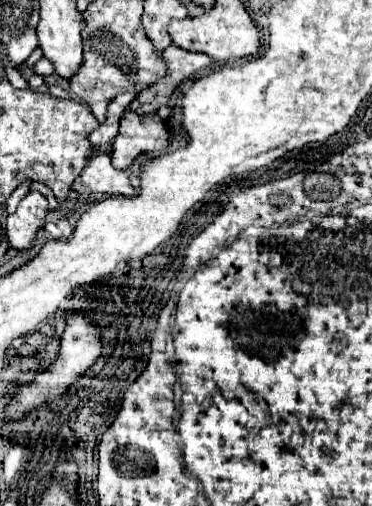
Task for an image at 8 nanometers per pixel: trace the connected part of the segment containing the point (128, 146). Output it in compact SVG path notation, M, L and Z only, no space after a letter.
M126 111L120 119L120 131L112 143L110 159L116 169L126 169L140 153L164 153L168 147L166 121L152 115Z

